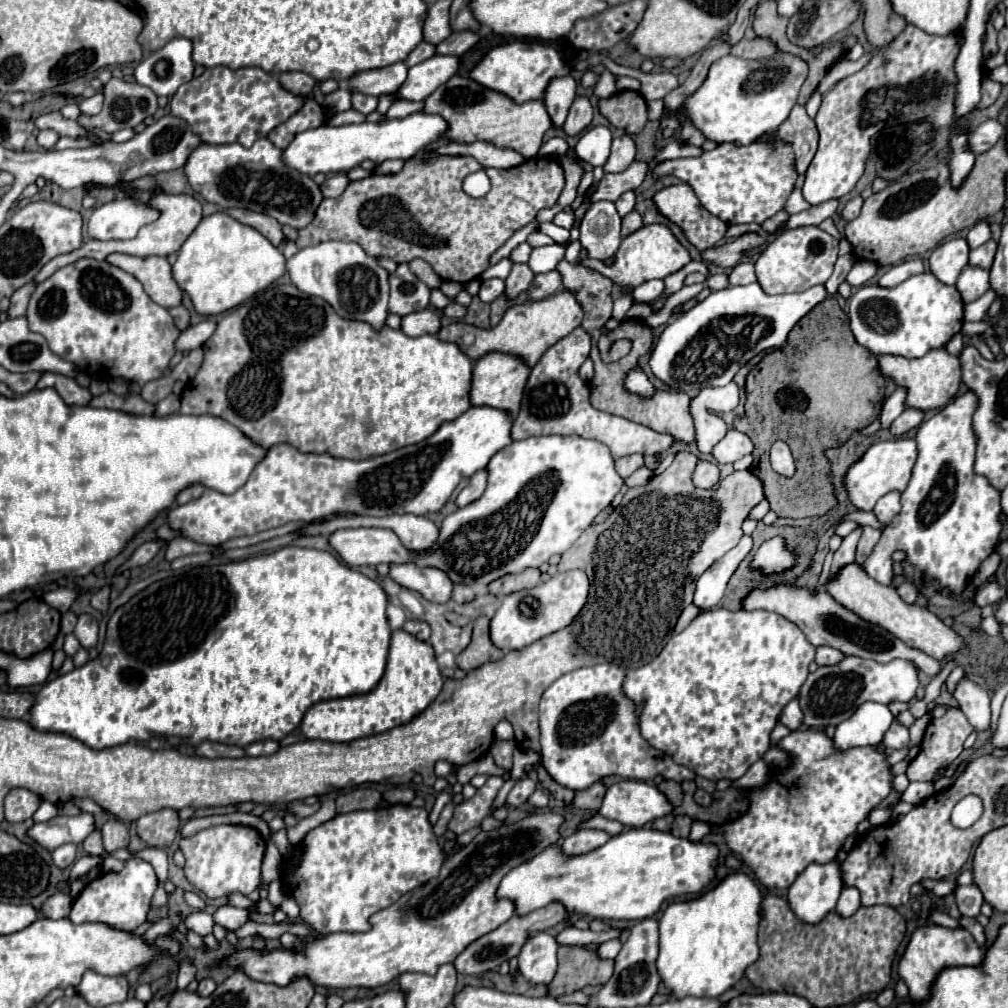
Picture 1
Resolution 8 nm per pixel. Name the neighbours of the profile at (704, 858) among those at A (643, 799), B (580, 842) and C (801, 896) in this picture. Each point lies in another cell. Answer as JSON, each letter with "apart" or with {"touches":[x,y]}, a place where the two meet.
{"A":{"touches":[634,827]},"B":{"touches":[585,852]},"C":"apart"}

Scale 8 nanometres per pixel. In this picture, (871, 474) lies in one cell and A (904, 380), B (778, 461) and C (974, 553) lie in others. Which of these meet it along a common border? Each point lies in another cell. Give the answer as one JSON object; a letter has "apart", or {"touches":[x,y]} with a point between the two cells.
{"A":"apart","B":"apart","C":{"touches":[914,463]}}

